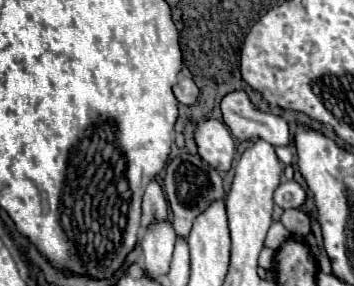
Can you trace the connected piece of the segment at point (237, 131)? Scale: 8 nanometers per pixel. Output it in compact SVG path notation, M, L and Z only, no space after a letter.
M243 89L231 91L221 99L221 113L231 133L245 139L265 139L271 145L289 143L289 127L283 117L257 109Z

